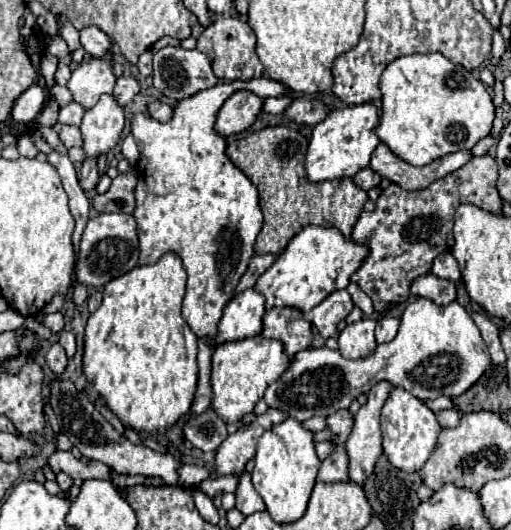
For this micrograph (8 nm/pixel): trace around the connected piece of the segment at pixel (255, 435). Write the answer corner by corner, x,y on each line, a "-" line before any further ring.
269,409
265,415
259,415
253,423
243,425
237,433
229,435
215,453
215,471
217,475
241,473
245,463
255,457
255,443
263,435
263,431
287,419
287,413
279,409

